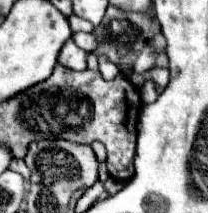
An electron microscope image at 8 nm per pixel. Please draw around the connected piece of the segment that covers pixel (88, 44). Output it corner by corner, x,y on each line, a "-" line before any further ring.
73,33
73,41
75,41
83,51
87,51
87,53
95,51
95,47
99,45
99,41
95,39
93,33

